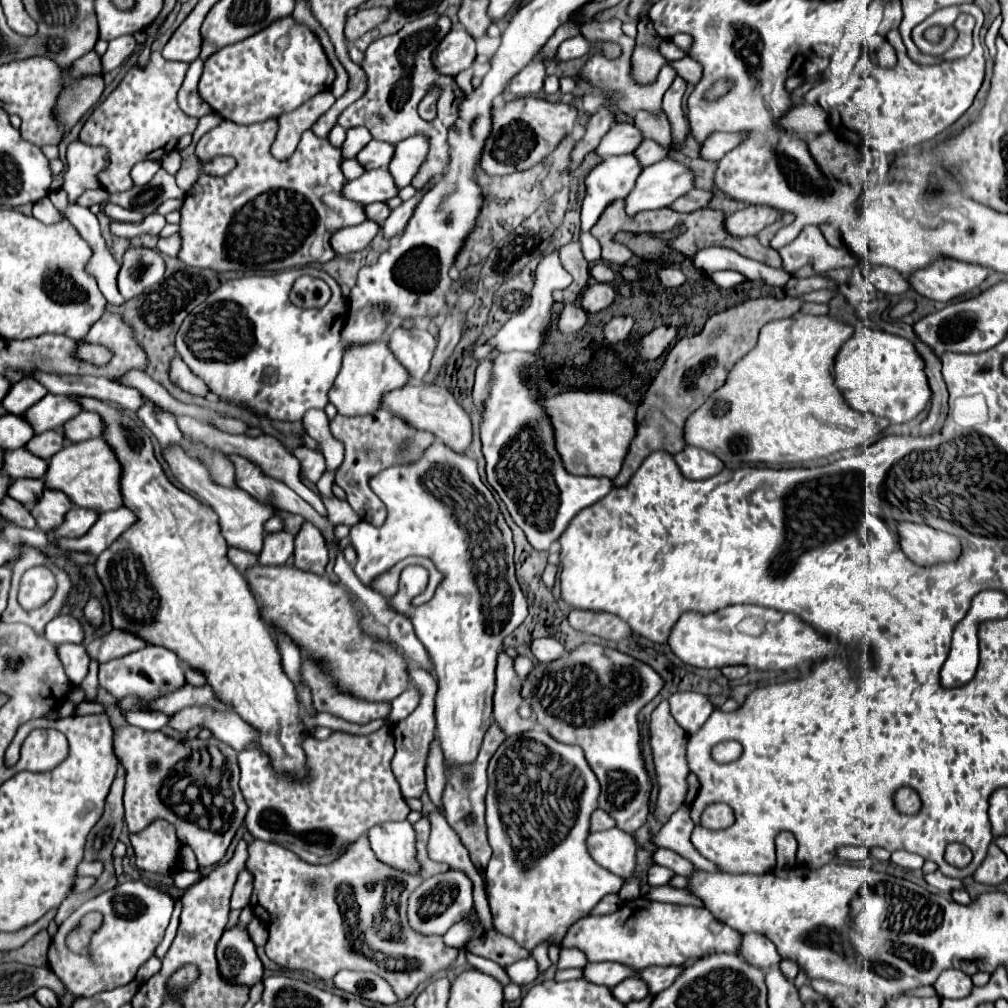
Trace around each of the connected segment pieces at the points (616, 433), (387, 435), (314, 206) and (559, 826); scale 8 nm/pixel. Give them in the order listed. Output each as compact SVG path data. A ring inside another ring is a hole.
M570 390L552 398L544 398L540 404L546 408L550 424L554 424L554 444L558 444L558 454L562 456L562 464L566 464L566 472L576 476L616 478L630 440L636 434L634 404L614 392L600 390Z
M378 408L378 412L374 412L370 416L350 416L350 418L346 418L342 414L336 414L336 418L330 422L330 430L332 430L332 436L338 438L346 448L344 462L338 468L334 482L346 492L346 500L354 508L356 514L364 514L364 520L368 520L376 526L384 524L386 508L384 508L382 500L370 490L368 482L388 466L408 464L408 462L418 460L420 454L434 440L432 434L416 432L414 428L410 428L408 424L404 424L400 418L396 418L394 414L390 414L384 408ZM402 442L408 442L410 448L398 450Z
M222 120L214 130L210 130L208 134L204 134L200 138L200 142L196 144L196 156L198 160L204 164L204 162L210 162L214 160L216 156L232 156L236 160L236 168L226 174L226 176L208 176L208 174L200 174L198 180L194 182L194 188L190 188L190 192L186 192L186 198L184 198L184 204L180 208L182 212L182 220L180 220L180 238L182 238L182 246L180 246L180 254L178 258L188 264L188 266L194 266L194 268L210 268L210 270L216 270L216 272L226 272L226 270L248 270L248 272L282 272L282 270L288 270L288 268L302 268L302 266L308 266L308 264L316 264L316 262L328 262L336 256L336 252L332 250L330 246L330 236L340 230L340 228L346 228L346 226L356 226L360 222L366 220L366 214L364 214L364 206L362 204L356 204L352 200L346 200L342 198L340 190L342 186L346 184L346 178L342 176L340 172L340 162L342 162L342 154L340 154L340 148L332 146L328 142L328 138L320 138L316 136L312 130L304 130L302 132L302 138L298 142L298 148L296 152L292 154L292 158L280 162L276 160L272 154L270 154L270 146L276 138L276 132L278 132L278 120L264 120L262 124L248 124L248 126L242 126L242 124L234 124L230 120Z
M542 728L532 730L532 740L542 742L554 762L554 766L546 766L550 774L550 780L546 780L548 794L522 794L524 788L516 786L516 780L524 778L524 774L506 772L506 754L518 736L507 738L491 758L486 794L492 858L484 876L492 924L500 934L514 938L526 950L534 950L542 942L560 944L574 922L588 916L604 896L618 894L622 888L622 878L598 866L584 844L590 832L588 818L598 808L600 784L582 748L560 744Z

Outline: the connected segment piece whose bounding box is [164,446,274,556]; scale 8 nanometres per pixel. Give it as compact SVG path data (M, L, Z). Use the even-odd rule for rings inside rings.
M174 446L174 448L168 448L164 452L164 458L166 462L170 464L170 470L172 474L176 476L176 480L192 490L194 494L200 496L200 500L204 500L210 508L214 508L214 512L218 514L220 518L220 528L222 528L222 536L226 538L228 546L236 546L236 548L242 548L242 550L248 550L252 554L260 554L262 552L262 538L264 538L264 522L270 518L270 512L274 512L274 508L266 506L266 504L258 504L254 498L250 498L250 494L242 492L240 488L224 488L220 484L216 484L210 474L208 474L208 468L188 456L180 446Z

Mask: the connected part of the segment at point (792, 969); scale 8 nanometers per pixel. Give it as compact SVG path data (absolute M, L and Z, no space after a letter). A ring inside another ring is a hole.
M783 959L780 962L780 969L786 978L793 981L798 975L800 968L796 962L792 960Z

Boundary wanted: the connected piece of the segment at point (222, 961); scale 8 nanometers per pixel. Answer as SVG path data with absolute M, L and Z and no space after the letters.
M247 906L241 911L240 922L224 930L216 948L218 970L222 972L222 978L232 984L254 986L256 982L262 980L264 974L262 962L256 954L256 946L244 930L246 922L250 922L252 918L254 918L252 907Z

